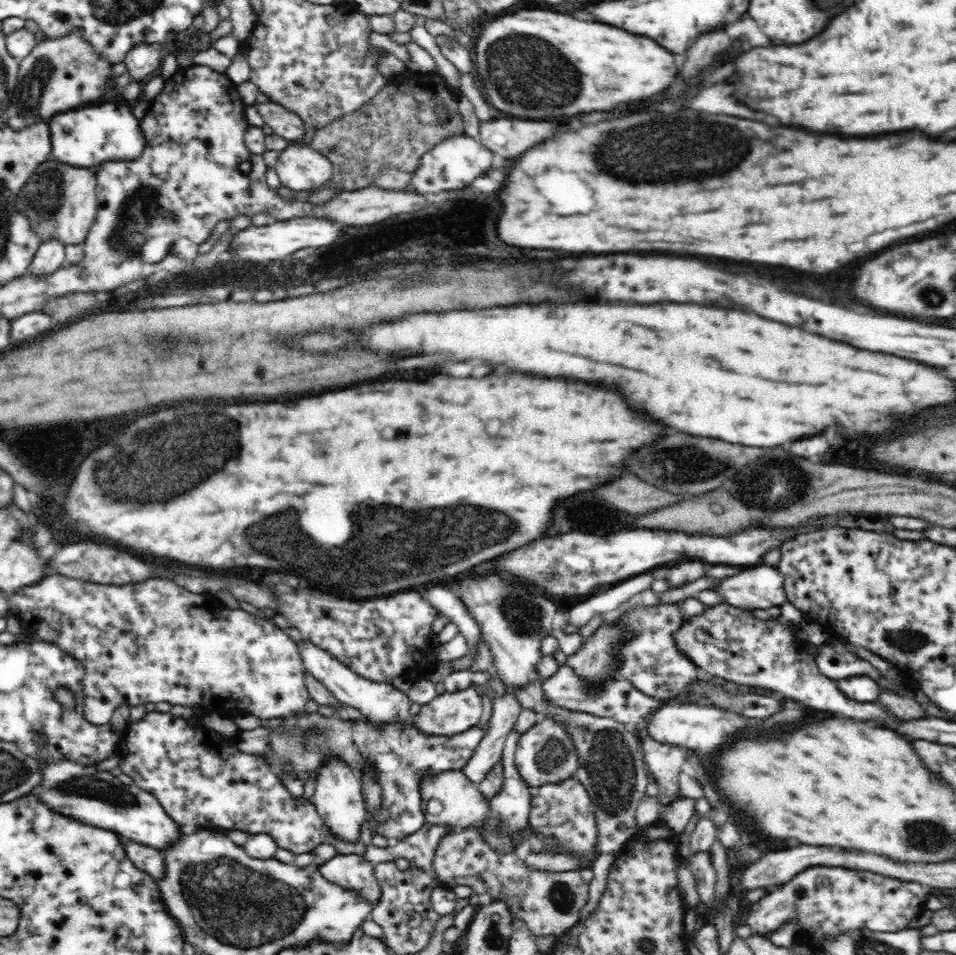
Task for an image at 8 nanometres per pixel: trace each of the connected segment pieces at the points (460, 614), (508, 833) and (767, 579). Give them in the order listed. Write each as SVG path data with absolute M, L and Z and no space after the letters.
M434 586L420 593L429 600L431 606L438 609L439 613L448 617L450 622L459 628L459 633L467 639L469 652L466 657L471 661L474 660L479 652L481 632L455 591L451 587Z
M514 731L507 736L502 759L500 760L504 775L502 788L490 799L487 819L483 827L479 830L479 833L485 842L487 842L487 845L493 848L495 852L499 852L499 854L514 852L517 848L517 846L514 845L514 841L512 841L514 832L520 832L520 830L524 830L526 826L529 826L529 812L533 792L530 786L526 784L526 781L522 779L522 776L520 776L514 762L520 738L520 733Z
M763 563L753 565L752 568L744 568L733 577L720 580L719 585L713 589L724 597L726 604L746 610L782 607L788 601L788 597L784 594L784 576L780 574L776 566L772 567Z

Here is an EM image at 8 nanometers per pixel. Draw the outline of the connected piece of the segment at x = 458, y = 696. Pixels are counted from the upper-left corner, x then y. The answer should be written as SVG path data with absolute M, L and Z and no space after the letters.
M471 685L455 693L445 691L436 695L436 698L428 704L421 705L419 713L412 716L411 722L427 735L454 736L468 730L470 726L476 726L480 716L482 716L482 696L478 695L478 691Z

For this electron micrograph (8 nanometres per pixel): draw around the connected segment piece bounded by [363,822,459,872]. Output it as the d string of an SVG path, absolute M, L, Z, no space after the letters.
M426 822L414 834L402 840L393 841L386 848L378 848L373 844L366 846L363 857L372 865L406 858L411 866L417 866L420 870L423 868L425 872L434 872L434 854L442 836L456 830L459 829Z

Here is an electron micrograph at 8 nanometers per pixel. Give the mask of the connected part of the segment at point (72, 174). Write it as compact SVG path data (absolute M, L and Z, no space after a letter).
M54 159L48 160L46 163L40 164L40 166L38 166L38 169L34 171L34 174L32 174L32 176L30 176L30 178L27 180L24 188L19 191L19 196L15 204L20 212L23 212L24 214L31 214L32 220L34 221L31 229L38 235L38 238L41 240L41 242L48 242L48 240L52 240L52 238L55 238L65 246L71 246L72 244L83 244L84 240L86 240L88 230L90 230L90 227L96 220L96 214L98 212L97 178L95 175L95 171L86 168L76 168L74 166L64 164Z

